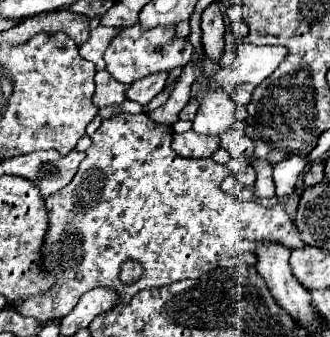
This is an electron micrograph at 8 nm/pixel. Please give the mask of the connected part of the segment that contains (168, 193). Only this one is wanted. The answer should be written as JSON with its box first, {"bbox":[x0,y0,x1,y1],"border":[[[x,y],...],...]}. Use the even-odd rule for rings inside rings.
{"bbox":[16,113,304,321],"border":[[[122,113],[122,115],[114,117],[114,119],[102,121],[102,125],[98,127],[98,131],[92,135],[92,147],[86,151],[86,161],[80,163],[78,173],[74,175],[74,179],[70,181],[70,185],[66,185],[62,191],[58,191],[58,193],[54,193],[54,195],[50,195],[46,199],[46,209],[48,209],[48,217],[50,217],[50,229],[48,229],[44,247],[42,247],[42,257],[44,257],[44,269],[56,275],[56,285],[54,285],[54,289],[50,289],[50,293],[44,293],[44,295],[38,295],[38,297],[30,297],[24,303],[20,303],[16,307],[18,313],[22,313],[26,317],[34,317],[38,321],[46,321],[46,319],[52,319],[52,317],[66,317],[72,311],[72,307],[78,303],[78,299],[86,291],[90,291],[92,287],[112,287],[112,289],[118,289],[118,293],[122,297],[120,305],[124,305],[124,303],[130,301],[130,297],[134,297],[142,289],[154,289],[154,287],[158,289],[158,287],[170,285],[170,283],[174,283],[178,279],[198,279],[200,275],[204,275],[204,273],[212,271],[214,267],[218,267],[218,261],[220,259],[236,257],[240,253],[252,253],[262,241],[278,241],[278,243],[286,245],[288,249],[304,247],[302,239],[298,237],[298,229],[294,229],[292,219],[288,217],[288,213],[284,211],[284,207],[280,203],[274,205],[272,209],[266,209],[266,207],[256,205],[256,203],[242,203],[234,195],[220,191],[222,181],[226,179],[226,175],[230,175],[230,171],[226,169],[226,165],[218,165],[212,159],[182,159],[182,157],[178,157],[172,151],[172,137],[174,135],[170,133],[170,129],[172,129],[170,125],[154,123],[146,113],[140,113],[140,115]],[[126,259],[138,259],[138,263],[144,269],[142,277],[136,283],[130,283],[130,285],[126,285],[126,283],[120,281],[120,267],[122,267],[122,263]]]}

